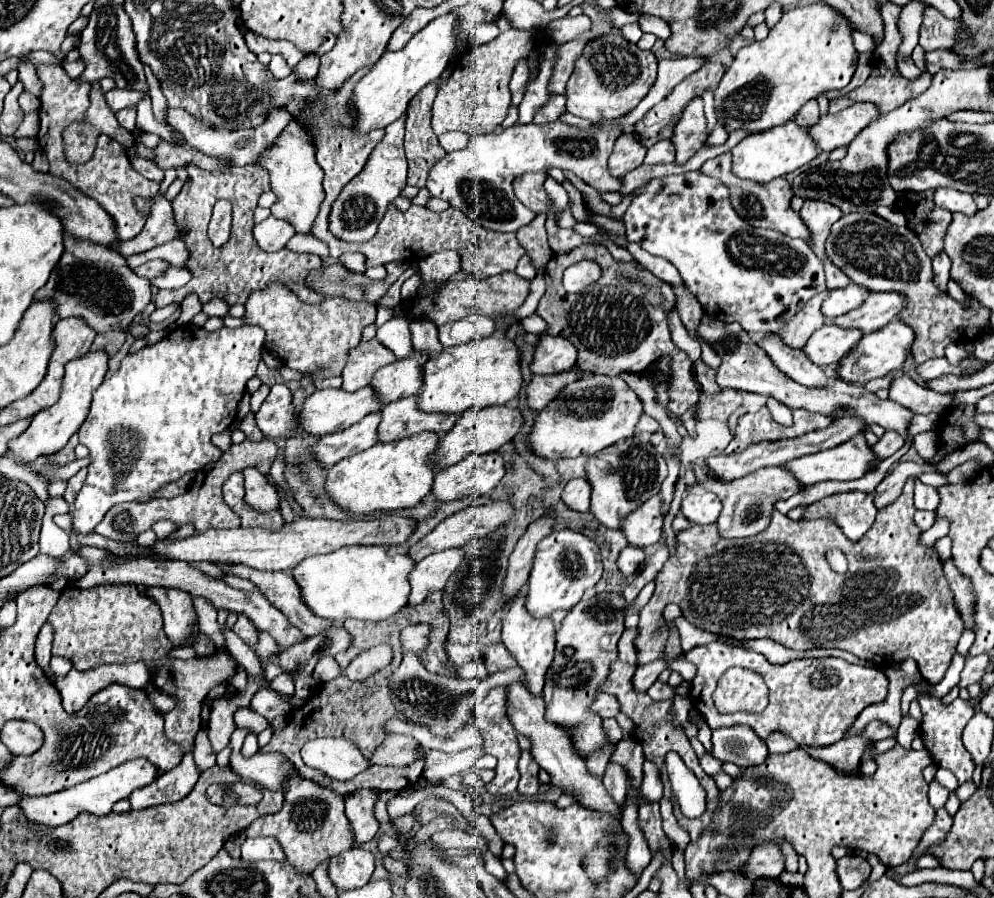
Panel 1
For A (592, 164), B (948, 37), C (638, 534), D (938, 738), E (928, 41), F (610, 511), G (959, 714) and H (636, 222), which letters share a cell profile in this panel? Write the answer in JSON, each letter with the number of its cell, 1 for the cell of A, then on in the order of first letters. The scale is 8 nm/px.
{"A":1,"B":2,"C":3,"D":4,"E":2,"F":5,"G":4,"H":6}

